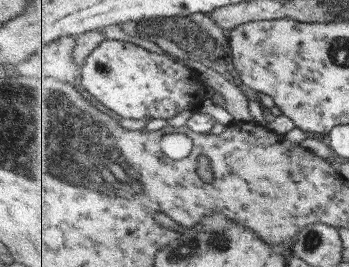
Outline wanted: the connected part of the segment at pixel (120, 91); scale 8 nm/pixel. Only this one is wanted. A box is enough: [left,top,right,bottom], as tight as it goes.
[79,39,208,119]

